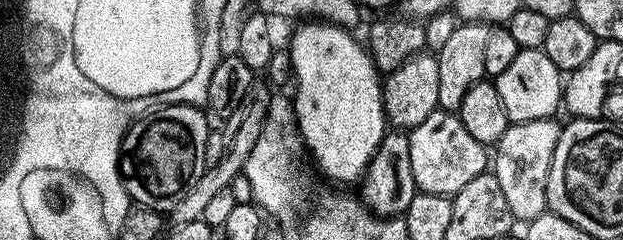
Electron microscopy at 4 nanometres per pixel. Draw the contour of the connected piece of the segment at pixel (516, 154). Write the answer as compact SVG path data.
M541 118L531 122L514 122L508 136L496 148L492 158L492 173L500 180L504 196L508 199L508 208L512 208L515 223L529 224L547 217L548 176L552 176L552 160L556 156L558 143L557 121Z

